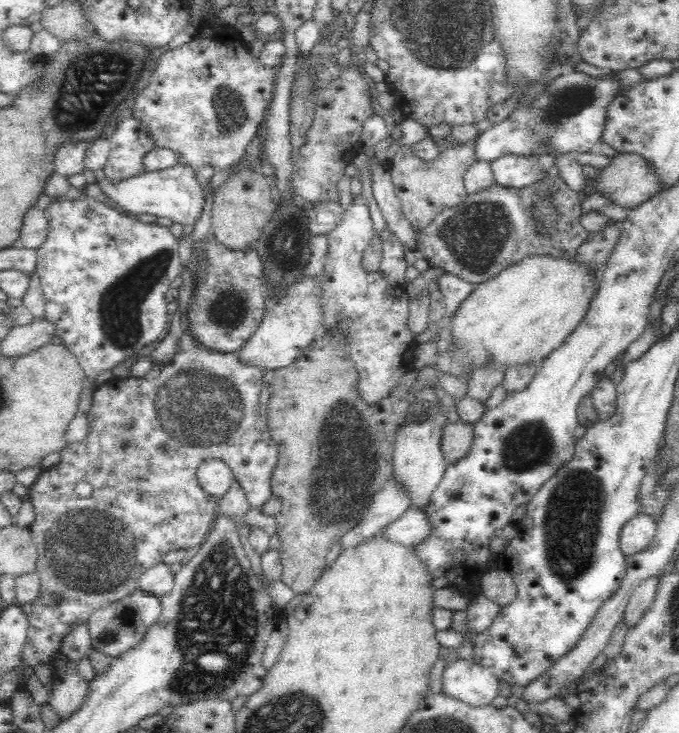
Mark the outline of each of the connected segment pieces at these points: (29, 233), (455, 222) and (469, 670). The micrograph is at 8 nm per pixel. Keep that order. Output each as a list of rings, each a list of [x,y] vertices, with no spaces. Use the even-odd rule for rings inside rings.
[[[30,205],[23,216],[23,225],[18,240],[13,246],[37,249],[46,238],[48,219],[44,209]]]
[[[554,165],[551,168],[548,168],[547,178],[542,181],[542,184],[531,185],[528,188],[525,187],[522,189],[504,188],[494,184],[493,187],[489,187],[487,190],[482,190],[480,193],[468,195],[459,205],[454,205],[453,207],[441,210],[438,214],[436,214],[430,224],[426,228],[423,228],[422,231],[418,231],[416,234],[416,239],[418,239],[418,252],[419,255],[425,257],[433,267],[440,268],[445,274],[457,276],[458,278],[464,280],[464,282],[474,284],[474,286],[479,285],[485,280],[494,278],[494,276],[498,276],[502,270],[506,270],[506,268],[510,268],[510,266],[514,266],[514,264],[518,264],[520,260],[524,260],[524,258],[528,258],[530,256],[546,256],[546,254],[549,254],[552,258],[573,258],[574,254],[576,254],[577,248],[586,241],[586,238],[589,236],[589,232],[580,224],[579,221],[580,215],[582,214],[582,199],[583,197],[568,188],[567,184],[561,179],[558,171],[556,171],[556,167],[554,167]],[[535,194],[549,194],[549,196],[552,196],[552,201],[554,201],[554,205],[556,205],[556,209],[558,209],[559,212],[558,222],[556,222],[556,226],[554,226],[556,227],[556,232],[552,232],[552,234],[548,234],[548,236],[537,234],[537,230],[535,230],[535,222],[531,219],[529,204]]]
[[[459,658],[446,666],[442,692],[468,706],[488,706],[498,696],[498,677],[472,660]]]

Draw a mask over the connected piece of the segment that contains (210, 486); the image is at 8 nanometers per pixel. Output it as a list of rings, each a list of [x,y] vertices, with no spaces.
[[[216,459],[205,461],[196,471],[196,477],[200,479],[200,486],[204,492],[210,494],[215,500],[224,496],[234,480],[228,466]]]

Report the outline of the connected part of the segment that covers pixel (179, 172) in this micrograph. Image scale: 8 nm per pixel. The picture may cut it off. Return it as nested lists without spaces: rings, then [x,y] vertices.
[[[180,164],[159,171],[144,171],[117,181],[110,181],[106,177],[98,178],[96,184],[106,198],[135,215],[152,213],[156,216],[168,216],[174,223],[194,225],[201,211],[207,208],[203,203],[204,187],[198,185],[191,168]]]

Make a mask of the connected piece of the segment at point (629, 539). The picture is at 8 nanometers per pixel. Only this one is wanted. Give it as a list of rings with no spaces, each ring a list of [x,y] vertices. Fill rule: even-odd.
[[[639,512],[626,522],[620,534],[620,547],[625,555],[636,554],[652,543],[657,534],[657,521],[648,513]]]

